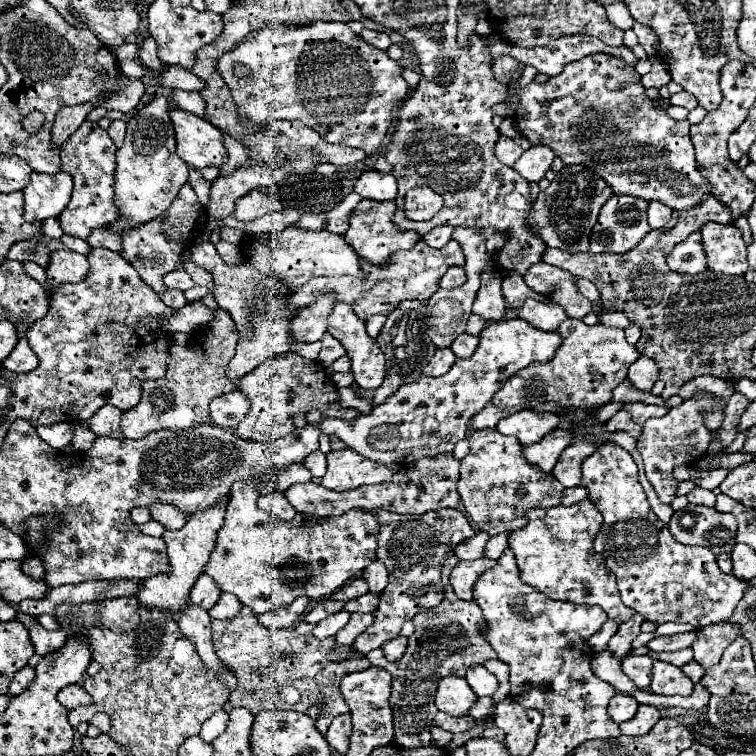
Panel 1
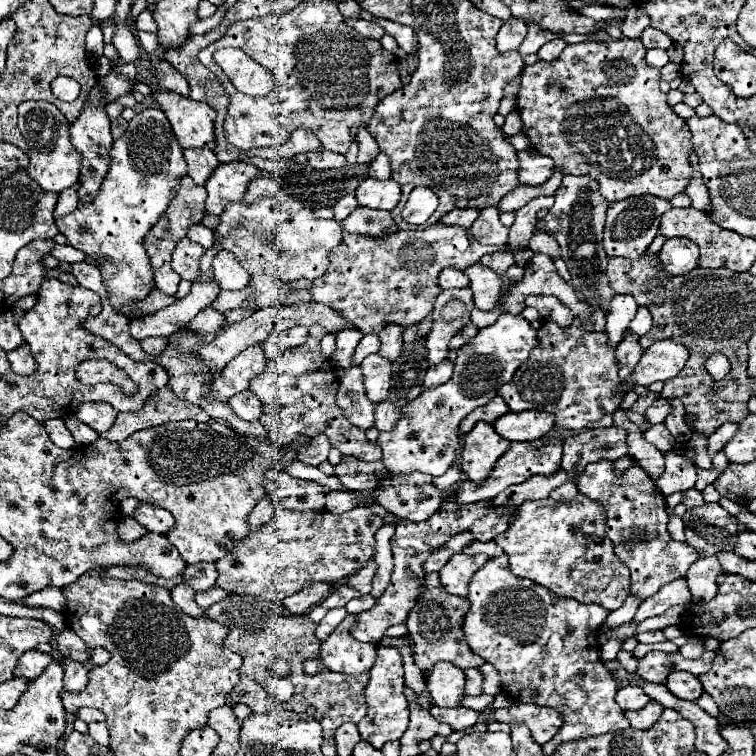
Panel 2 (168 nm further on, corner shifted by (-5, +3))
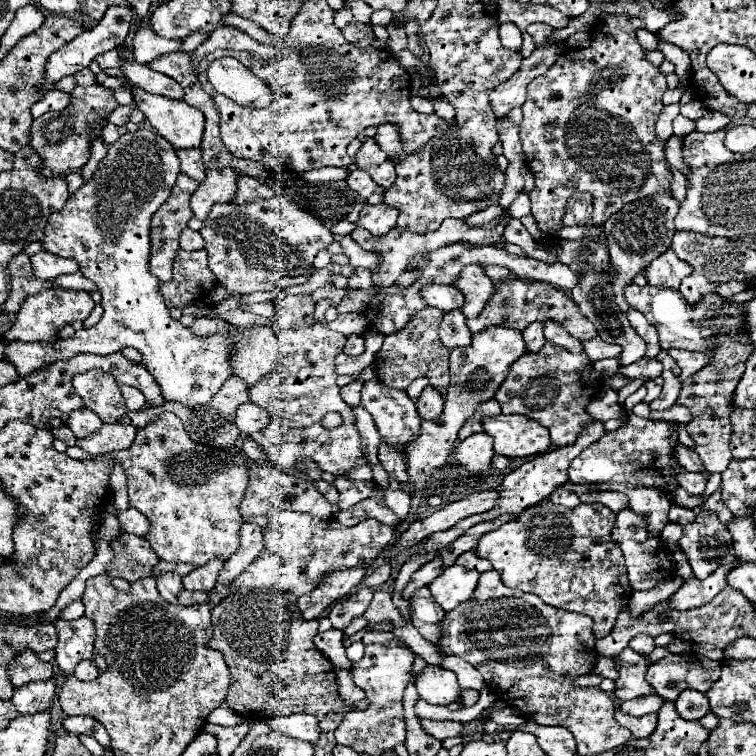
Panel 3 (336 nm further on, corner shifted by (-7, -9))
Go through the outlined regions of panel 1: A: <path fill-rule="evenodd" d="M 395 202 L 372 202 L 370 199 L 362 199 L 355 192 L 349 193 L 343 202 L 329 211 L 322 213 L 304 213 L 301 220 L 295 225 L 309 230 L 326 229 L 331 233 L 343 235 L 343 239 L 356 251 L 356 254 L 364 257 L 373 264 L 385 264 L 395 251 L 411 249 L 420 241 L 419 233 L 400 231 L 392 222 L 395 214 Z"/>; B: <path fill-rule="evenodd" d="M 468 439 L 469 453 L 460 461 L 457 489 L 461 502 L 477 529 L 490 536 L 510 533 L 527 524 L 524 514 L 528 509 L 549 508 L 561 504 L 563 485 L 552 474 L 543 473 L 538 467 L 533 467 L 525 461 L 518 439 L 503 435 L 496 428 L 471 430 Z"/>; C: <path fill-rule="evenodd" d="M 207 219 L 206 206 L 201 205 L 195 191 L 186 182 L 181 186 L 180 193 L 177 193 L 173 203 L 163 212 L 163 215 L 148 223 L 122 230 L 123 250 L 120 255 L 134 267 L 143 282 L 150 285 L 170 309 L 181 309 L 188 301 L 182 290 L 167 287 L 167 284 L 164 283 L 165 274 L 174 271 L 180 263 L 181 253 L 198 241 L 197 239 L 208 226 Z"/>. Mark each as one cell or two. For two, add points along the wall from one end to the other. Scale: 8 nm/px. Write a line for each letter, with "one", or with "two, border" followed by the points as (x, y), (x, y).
A: two, border (362, 200), (350, 211), (347, 227), (343, 234)
B: one
C: one

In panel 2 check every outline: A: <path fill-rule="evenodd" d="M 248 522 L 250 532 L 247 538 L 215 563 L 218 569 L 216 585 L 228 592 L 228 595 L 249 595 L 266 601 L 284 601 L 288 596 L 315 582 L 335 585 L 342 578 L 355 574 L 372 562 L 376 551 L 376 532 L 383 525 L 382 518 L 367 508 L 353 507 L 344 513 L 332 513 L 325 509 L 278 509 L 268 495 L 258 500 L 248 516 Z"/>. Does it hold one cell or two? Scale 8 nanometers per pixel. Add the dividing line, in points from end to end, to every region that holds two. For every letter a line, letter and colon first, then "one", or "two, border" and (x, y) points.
A: two, border (278, 510), (268, 521), (250, 529)

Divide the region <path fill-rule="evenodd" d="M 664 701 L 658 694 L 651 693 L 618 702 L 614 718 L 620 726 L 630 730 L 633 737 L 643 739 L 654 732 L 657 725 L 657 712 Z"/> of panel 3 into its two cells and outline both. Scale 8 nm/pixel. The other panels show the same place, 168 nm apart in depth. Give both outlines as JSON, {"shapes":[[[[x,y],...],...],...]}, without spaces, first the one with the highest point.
{"shapes":[[[[646,694],[637,696],[632,700],[618,702],[618,707],[622,712],[634,717],[646,716],[646,714],[657,713],[665,700],[658,694]]],[[[617,707],[616,711],[614,711],[614,718],[620,726],[630,730],[633,737],[639,739],[650,736],[657,725],[657,713],[634,717],[622,712],[622,710]]]]}

